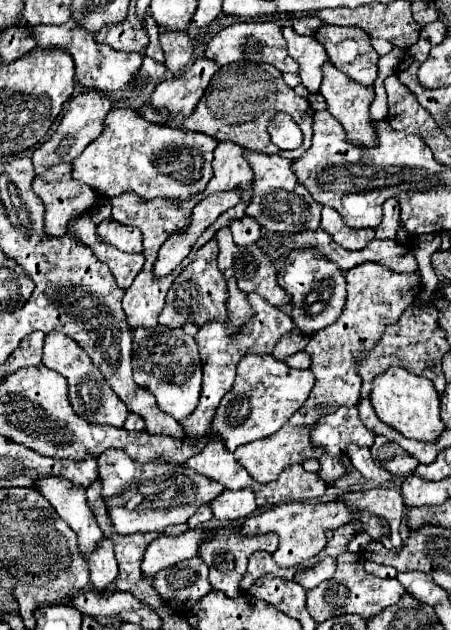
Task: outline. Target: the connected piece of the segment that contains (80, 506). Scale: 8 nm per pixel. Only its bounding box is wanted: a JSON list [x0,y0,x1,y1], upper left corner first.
[37,477,103,559]

